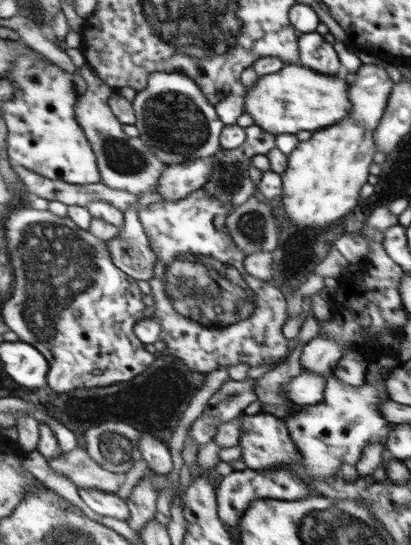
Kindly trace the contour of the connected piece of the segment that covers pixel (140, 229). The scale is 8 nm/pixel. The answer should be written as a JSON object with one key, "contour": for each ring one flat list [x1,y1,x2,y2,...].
{"contour":[[156,190,141,193,136,205,124,212,125,227,117,237,108,241,116,264,135,280,150,281,153,279,154,269,158,262,157,254,153,251,138,211,142,207,162,200,162,196]]}

